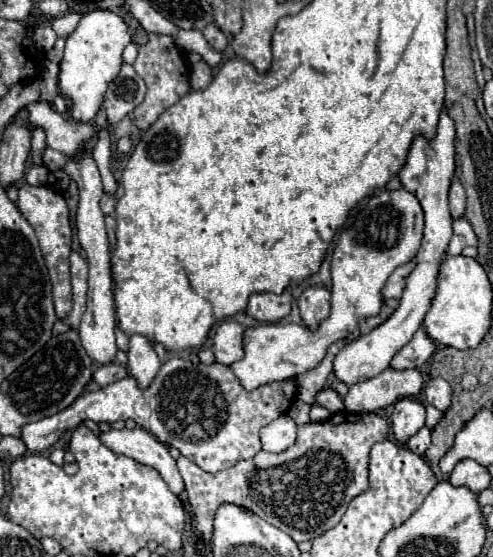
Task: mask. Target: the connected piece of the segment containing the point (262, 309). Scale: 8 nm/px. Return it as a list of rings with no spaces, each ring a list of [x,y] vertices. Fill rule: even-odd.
[[[253,294],[249,298],[247,314],[259,322],[279,322],[291,312],[291,294]]]

